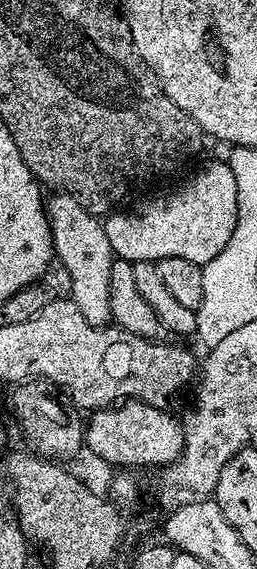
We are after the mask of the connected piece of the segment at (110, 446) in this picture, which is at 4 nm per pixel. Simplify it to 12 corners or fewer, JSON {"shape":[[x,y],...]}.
{"shape":[[139,399],[97,409],[84,443],[116,467],[172,464],[184,429]]}

